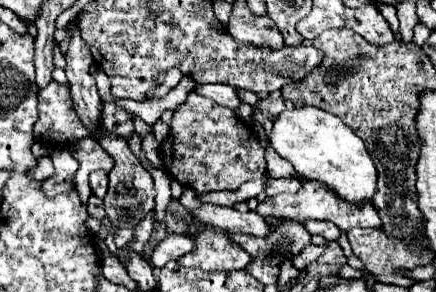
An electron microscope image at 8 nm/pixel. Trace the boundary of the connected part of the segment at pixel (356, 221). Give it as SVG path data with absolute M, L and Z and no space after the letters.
M303 182L301 190L297 194L279 194L279 196L273 196L273 198L265 198L257 206L257 212L263 218L265 216L277 216L277 218L295 220L299 224L305 224L307 220L329 220L337 228L341 228L343 232L349 232L351 228L379 228L379 224L381 224L379 214L375 212L371 202L363 204L361 208L355 208L353 204L347 204L345 200L339 200L329 188L323 188L323 184L315 184L315 182Z

